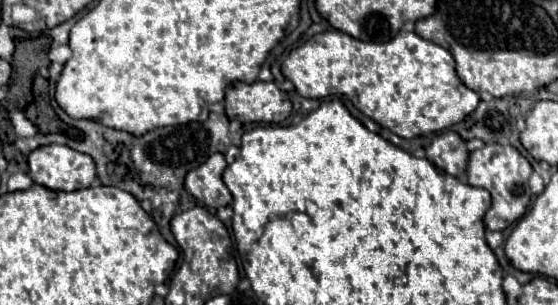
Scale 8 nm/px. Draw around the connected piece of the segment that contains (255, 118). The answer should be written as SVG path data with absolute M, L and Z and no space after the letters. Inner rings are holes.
M255 81L251 85L247 83L233 83L227 87L227 93L225 93L225 115L229 119L239 119L241 123L281 123L287 119L287 115L291 113L291 101L287 97L285 91L281 91L273 81L271 83L265 83L265 81Z

